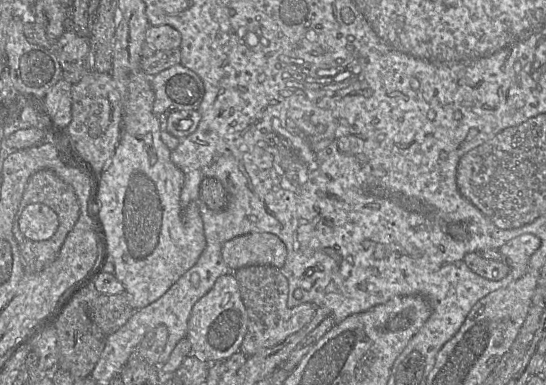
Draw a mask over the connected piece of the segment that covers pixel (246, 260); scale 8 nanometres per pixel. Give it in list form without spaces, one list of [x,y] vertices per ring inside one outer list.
[[[250,232],[222,246],[222,257],[232,270],[247,266],[271,265],[281,269],[287,258],[284,242],[269,232]]]

